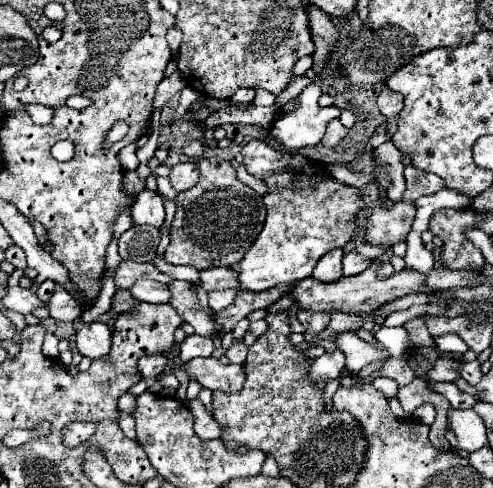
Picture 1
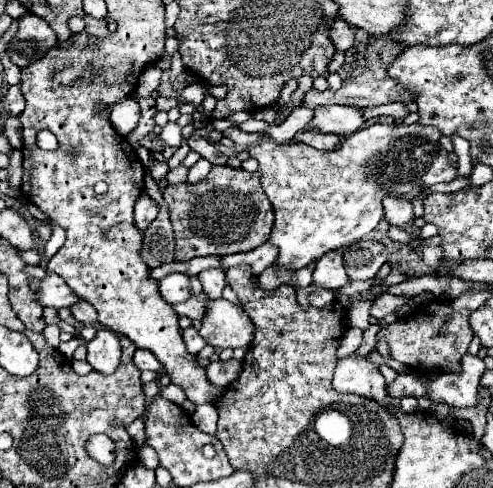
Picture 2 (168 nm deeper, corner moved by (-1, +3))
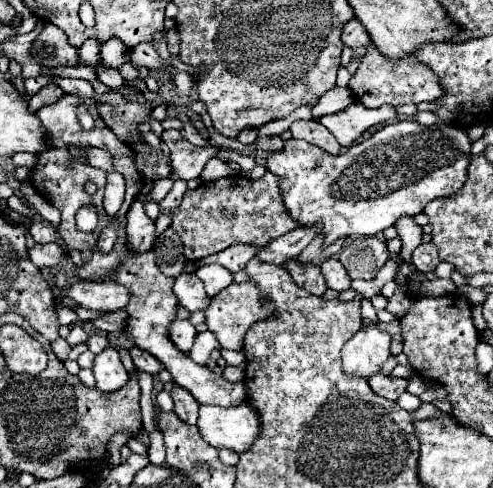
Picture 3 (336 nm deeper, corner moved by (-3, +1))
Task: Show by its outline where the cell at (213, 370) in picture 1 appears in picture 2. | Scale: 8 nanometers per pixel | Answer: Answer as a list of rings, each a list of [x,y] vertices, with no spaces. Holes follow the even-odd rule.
[[[229,359],[229,361],[211,361],[207,367],[207,379],[209,383],[217,385],[217,387],[227,387],[229,383],[233,383],[239,377],[241,371],[241,363],[237,359]]]

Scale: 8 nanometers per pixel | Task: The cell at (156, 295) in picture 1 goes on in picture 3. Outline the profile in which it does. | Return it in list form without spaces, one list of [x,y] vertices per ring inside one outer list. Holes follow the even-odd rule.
[[[181,273],[175,281],[173,291],[175,291],[179,303],[189,311],[207,309],[211,303],[211,297],[205,293],[205,287],[195,273],[189,273],[189,275]]]

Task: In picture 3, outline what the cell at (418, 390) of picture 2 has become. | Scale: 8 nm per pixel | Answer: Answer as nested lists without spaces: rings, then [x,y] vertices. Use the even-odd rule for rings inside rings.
[[[381,371],[375,373],[375,375],[371,375],[367,381],[369,381],[371,389],[373,389],[377,395],[381,395],[381,397],[385,397],[385,399],[389,399],[389,401],[397,401],[399,395],[405,393],[407,383],[409,383],[407,379],[387,377],[387,375],[383,375]]]

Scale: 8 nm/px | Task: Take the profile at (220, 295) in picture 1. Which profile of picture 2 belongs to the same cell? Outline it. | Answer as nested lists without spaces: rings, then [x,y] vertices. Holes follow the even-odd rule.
[[[207,269],[203,273],[199,273],[199,279],[203,283],[203,291],[209,299],[219,299],[225,285],[227,285],[227,279],[225,279],[225,271],[219,271],[219,269]]]

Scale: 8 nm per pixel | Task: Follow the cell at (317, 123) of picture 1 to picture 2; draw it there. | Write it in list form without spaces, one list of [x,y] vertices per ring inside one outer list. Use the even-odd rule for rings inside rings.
[[[315,107],[313,119],[307,123],[307,129],[317,129],[321,133],[337,133],[337,135],[351,135],[365,125],[357,107]]]

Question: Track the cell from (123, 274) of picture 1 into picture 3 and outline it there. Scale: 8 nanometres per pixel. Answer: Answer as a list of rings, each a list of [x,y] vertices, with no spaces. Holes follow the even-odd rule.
[[[243,243],[241,245],[231,245],[229,249],[223,249],[221,253],[215,253],[215,255],[209,255],[209,257],[197,261],[197,265],[201,267],[205,263],[219,263],[225,269],[229,269],[231,273],[237,273],[255,257],[255,253],[259,249],[261,247],[257,247],[257,245],[243,245]]]

